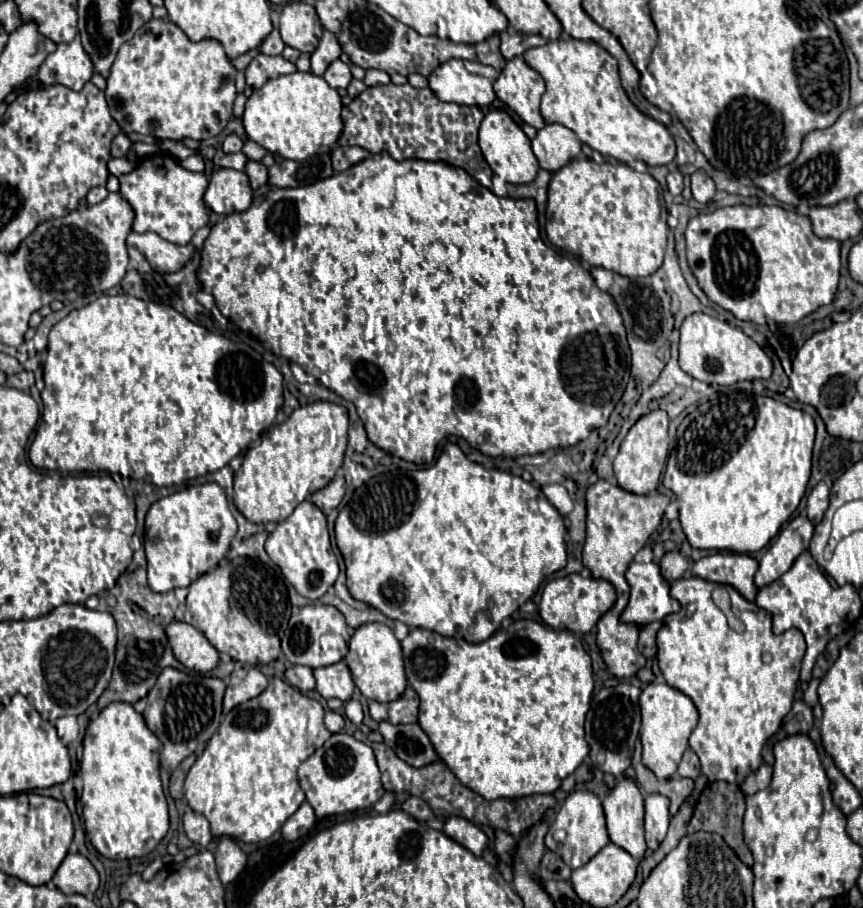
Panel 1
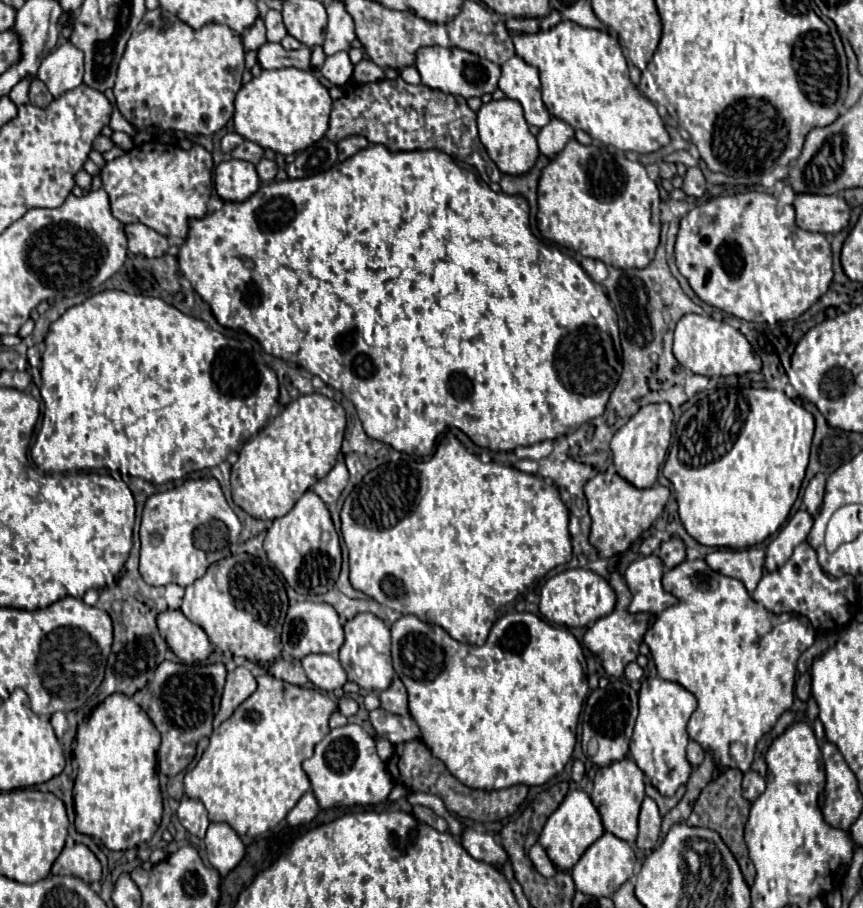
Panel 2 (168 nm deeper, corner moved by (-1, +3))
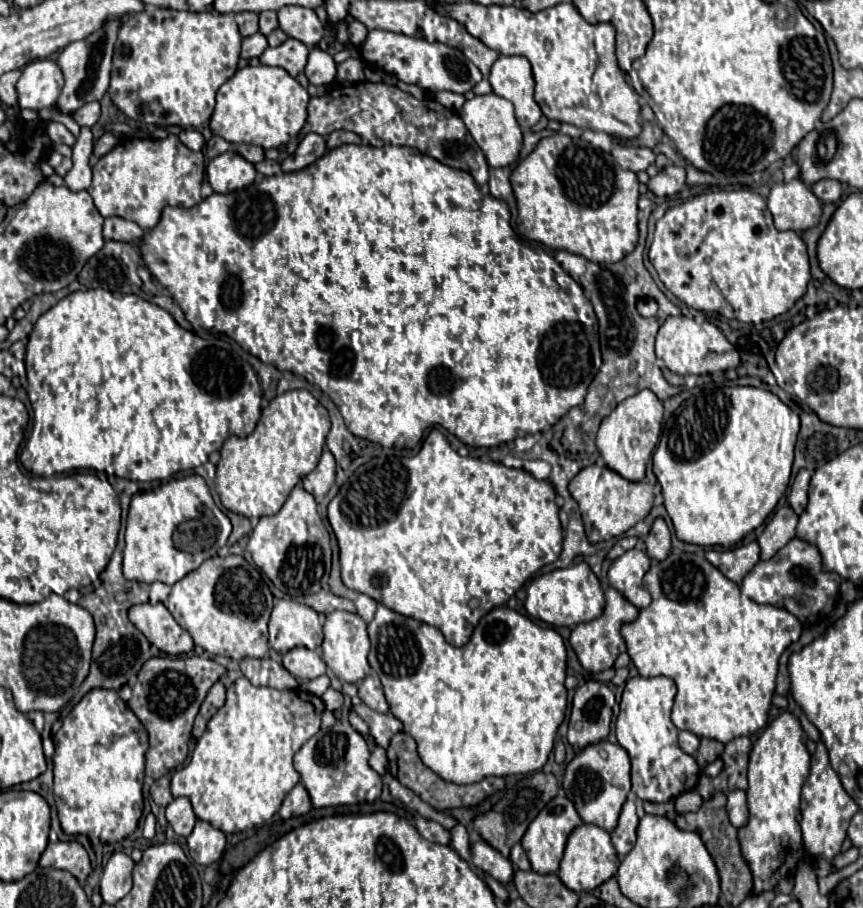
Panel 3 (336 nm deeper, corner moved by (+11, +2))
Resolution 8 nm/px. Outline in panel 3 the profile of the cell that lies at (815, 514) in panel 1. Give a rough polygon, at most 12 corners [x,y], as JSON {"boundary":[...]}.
{"boundary":[[802,469],[790,487],[788,503],[798,515],[808,503],[810,473]]}

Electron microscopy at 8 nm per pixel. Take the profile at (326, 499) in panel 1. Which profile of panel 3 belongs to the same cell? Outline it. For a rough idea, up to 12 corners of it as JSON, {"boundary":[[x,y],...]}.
{"boundary":[[324,449],[302,487],[320,501],[334,485],[334,457]]}

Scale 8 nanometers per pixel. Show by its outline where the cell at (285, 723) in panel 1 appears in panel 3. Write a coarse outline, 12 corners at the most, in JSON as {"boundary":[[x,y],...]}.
{"boundary":[[236,679],[172,796],[224,833],[300,781],[322,699]]}

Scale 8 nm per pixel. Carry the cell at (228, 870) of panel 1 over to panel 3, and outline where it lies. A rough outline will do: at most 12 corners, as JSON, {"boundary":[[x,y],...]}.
{"boundary":[[198,821],[188,837],[190,857],[198,865],[216,863],[226,835]]}

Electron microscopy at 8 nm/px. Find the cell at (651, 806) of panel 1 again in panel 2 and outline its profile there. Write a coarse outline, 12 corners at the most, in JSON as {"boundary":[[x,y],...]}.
{"boundary":[[646,798],[640,808],[640,850],[652,850],[660,840],[662,816],[656,802]]}

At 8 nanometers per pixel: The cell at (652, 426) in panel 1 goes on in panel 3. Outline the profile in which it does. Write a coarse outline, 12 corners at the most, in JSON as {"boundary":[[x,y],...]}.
{"boundary":[[648,389],[618,403],[596,447],[608,469],[644,479],[660,437]]}

